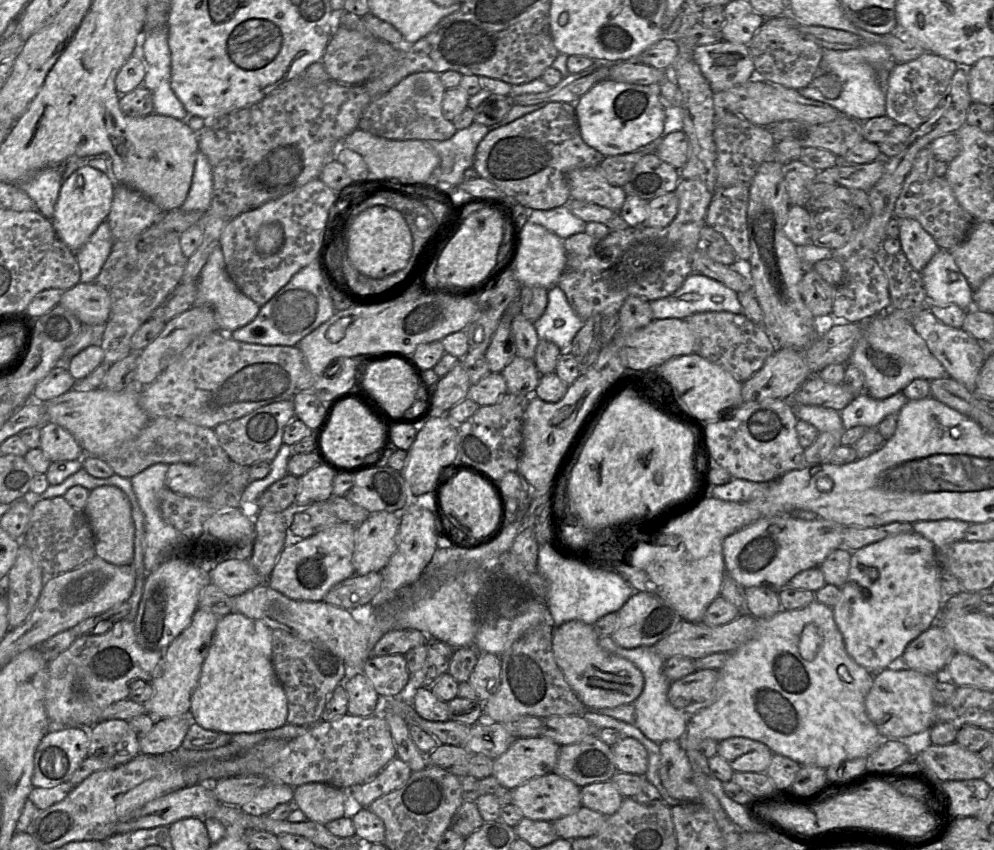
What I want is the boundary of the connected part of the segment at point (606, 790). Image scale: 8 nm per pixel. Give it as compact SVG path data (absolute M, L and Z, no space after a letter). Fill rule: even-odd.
M611 780L587 784L580 788L581 805L606 817L620 808L624 798Z

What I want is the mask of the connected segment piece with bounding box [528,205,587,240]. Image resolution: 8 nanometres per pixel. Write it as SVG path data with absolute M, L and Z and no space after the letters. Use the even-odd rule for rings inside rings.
M566 205L550 210L530 210L528 221L543 226L562 240L584 233L587 224L575 216Z

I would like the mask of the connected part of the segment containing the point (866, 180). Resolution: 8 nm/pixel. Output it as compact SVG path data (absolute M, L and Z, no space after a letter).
M884 157L866 164L837 164L837 185L848 189L861 189L868 192L881 178L885 170Z

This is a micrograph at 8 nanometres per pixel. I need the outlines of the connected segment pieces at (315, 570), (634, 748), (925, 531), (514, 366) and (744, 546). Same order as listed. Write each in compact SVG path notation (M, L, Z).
M340 521L305 539L291 539L267 580L272 589L293 600L323 601L328 591L355 574L353 553L356 525Z
M623 737L612 746L612 753L617 772L645 776L648 770L648 754L638 740Z
M957 519L917 521L912 523L915 533L931 541L935 548L964 540L969 523Z
M516 355L501 372L507 392L515 395L532 396L540 381L540 374L533 359Z
M790 514L759 519L724 539L725 573L744 588L769 587L779 591L796 574L819 567L833 550L841 547L843 529L843 525L832 520L809 521Z

